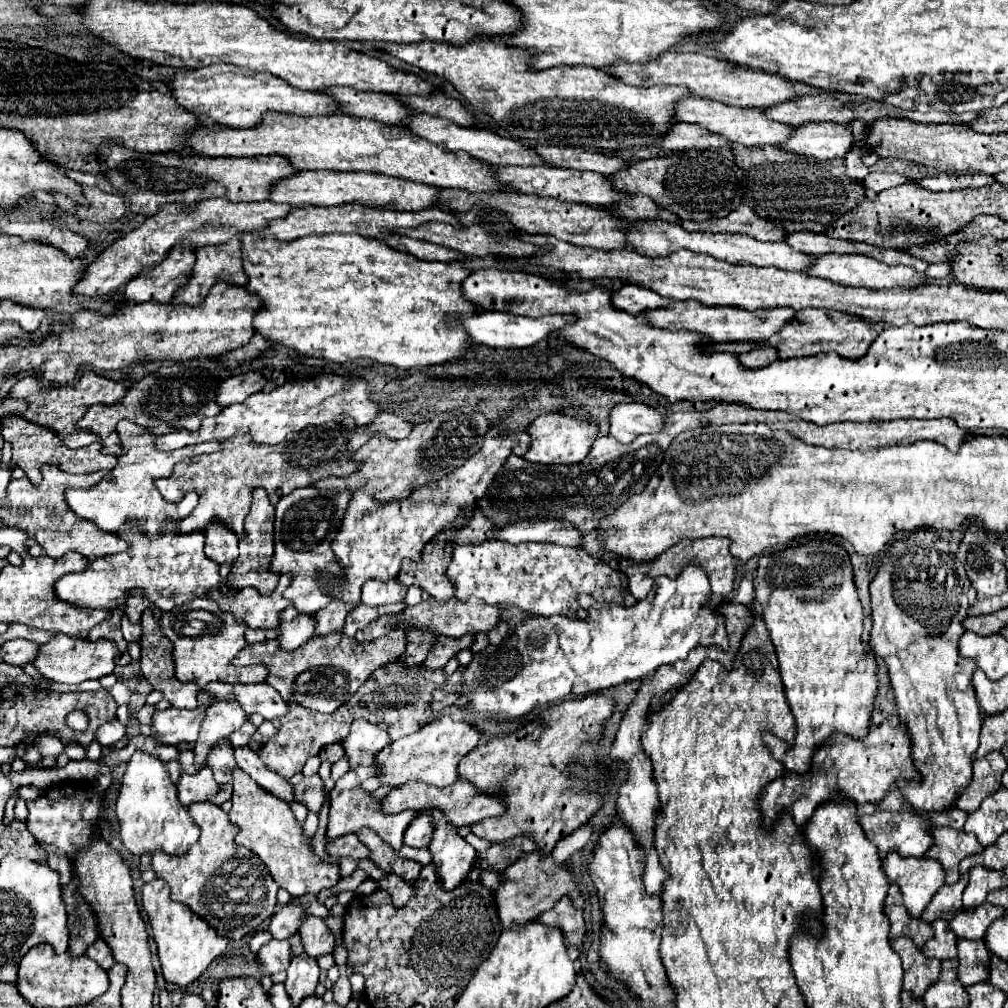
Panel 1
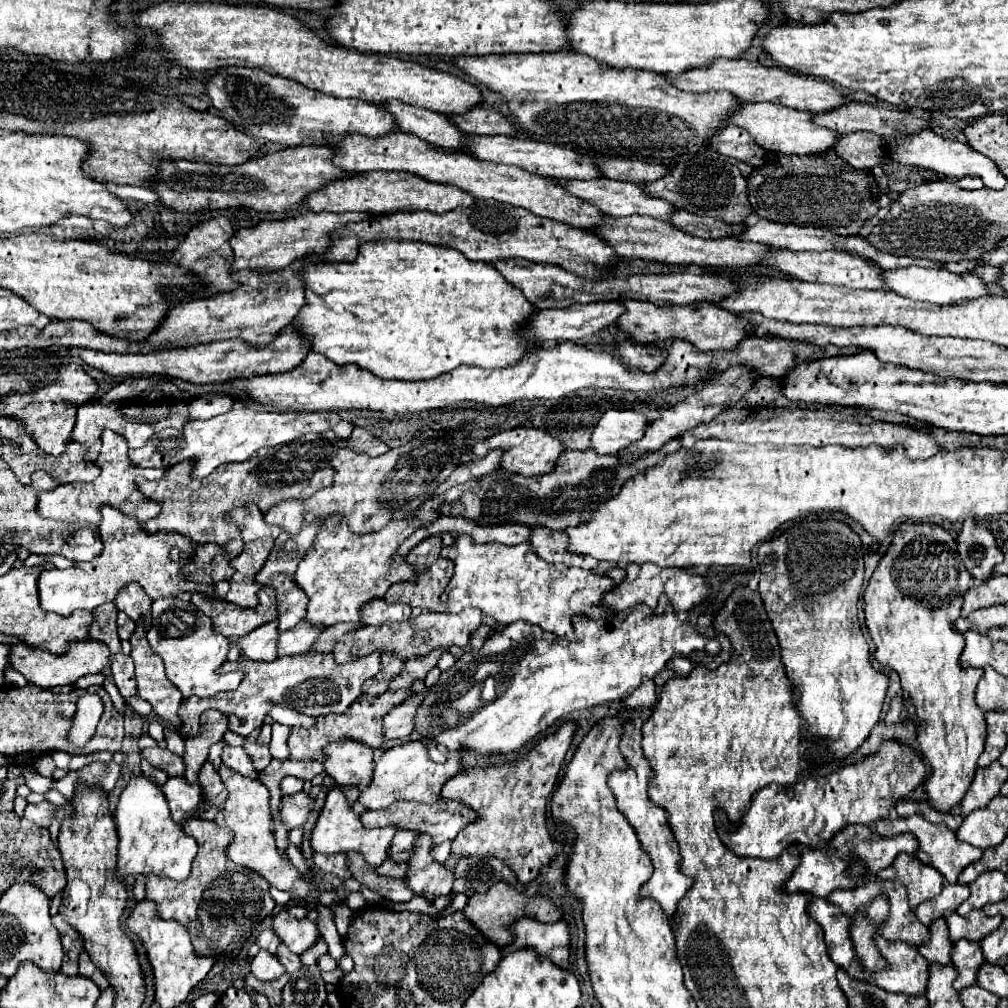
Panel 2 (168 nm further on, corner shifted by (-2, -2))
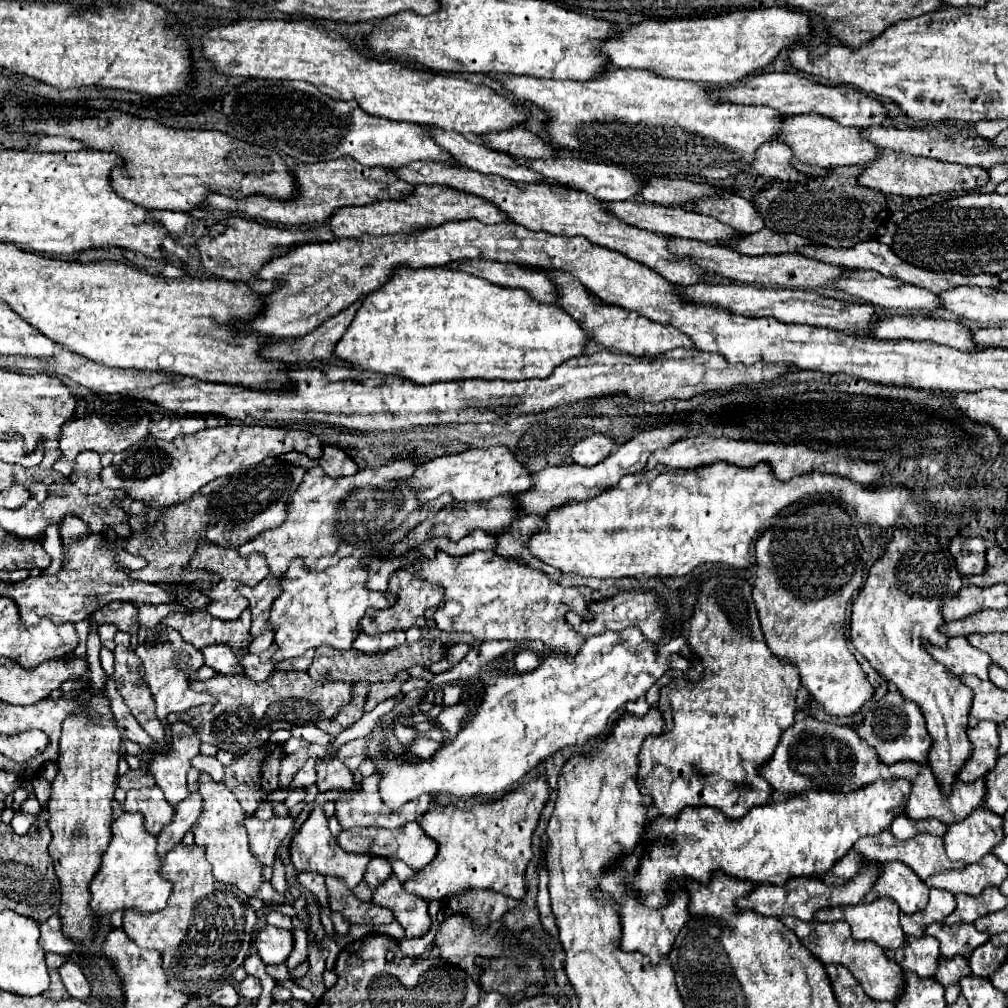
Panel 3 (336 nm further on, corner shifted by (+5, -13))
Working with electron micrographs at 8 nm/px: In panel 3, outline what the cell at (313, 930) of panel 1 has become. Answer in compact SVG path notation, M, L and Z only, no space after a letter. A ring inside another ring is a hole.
M262 926L254 938L254 944L266 964L284 964L292 952L292 932L276 926Z

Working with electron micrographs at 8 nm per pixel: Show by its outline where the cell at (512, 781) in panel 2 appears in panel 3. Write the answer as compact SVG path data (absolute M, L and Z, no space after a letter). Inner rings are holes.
M538 776L494 802L472 804L468 810L442 808L440 812L426 812L420 826L438 842L438 854L414 878L406 880L404 888L428 902L446 900L466 888L490 888L522 900L526 894L526 866L532 858L532 834L546 800L548 780Z

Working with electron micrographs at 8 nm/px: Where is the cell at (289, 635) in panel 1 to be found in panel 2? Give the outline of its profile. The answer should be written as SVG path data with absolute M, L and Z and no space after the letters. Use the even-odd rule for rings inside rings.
M269 621L255 631L243 635L243 637L227 637L229 643L233 643L239 653L253 661L273 661L277 659L277 639L279 631L275 631L275 621Z

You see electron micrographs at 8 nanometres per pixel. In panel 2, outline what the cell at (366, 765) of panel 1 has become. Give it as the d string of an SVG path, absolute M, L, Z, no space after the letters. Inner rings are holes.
M343 741L329 743L323 749L323 769L327 775L335 779L341 787L357 787L363 791L367 783L371 783L373 771L373 749L359 741Z

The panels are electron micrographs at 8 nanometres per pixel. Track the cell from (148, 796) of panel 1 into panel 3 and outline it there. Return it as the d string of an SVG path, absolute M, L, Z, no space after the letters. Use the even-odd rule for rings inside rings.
M122 814L112 824L112 840L102 856L102 866L90 884L92 910L96 916L110 916L118 908L138 908L140 912L156 912L166 906L172 882L160 876L162 858L156 852L156 836L144 830L142 814Z

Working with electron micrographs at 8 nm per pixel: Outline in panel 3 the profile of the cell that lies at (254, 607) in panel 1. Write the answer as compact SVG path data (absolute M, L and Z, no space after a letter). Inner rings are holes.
M248 608L234 622L214 618L206 610L194 610L188 614L170 612L162 620L162 624L176 628L182 634L182 638L192 646L196 646L198 650L210 644L228 644L240 648L248 642L248 638L252 638L252 634L248 634L248 626L250 626Z

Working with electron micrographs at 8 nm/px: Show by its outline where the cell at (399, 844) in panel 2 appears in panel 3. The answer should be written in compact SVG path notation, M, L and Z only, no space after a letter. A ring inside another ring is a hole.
M372 858L368 864L368 870L364 874L364 880L370 884L370 888L376 888L390 874L392 874L392 866L390 866L388 858Z

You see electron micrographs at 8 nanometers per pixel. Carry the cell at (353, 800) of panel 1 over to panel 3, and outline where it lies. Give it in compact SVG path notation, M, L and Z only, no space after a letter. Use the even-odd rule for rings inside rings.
M314 808L308 820L298 830L298 834L292 838L290 856L298 872L320 872L326 876L338 876L348 884L348 888L354 888L364 878L364 870L372 860L370 854L348 854L346 850L340 850L336 838L328 828L328 816L324 814L322 808Z

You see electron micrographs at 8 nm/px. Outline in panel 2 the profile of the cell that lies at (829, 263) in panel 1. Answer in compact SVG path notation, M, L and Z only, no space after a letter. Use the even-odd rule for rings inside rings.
M905 267L899 271L887 271L887 287L903 297L909 297L915 301L929 301L937 305L971 301L989 293L985 281L977 275L957 275L947 269L925 269L925 267Z

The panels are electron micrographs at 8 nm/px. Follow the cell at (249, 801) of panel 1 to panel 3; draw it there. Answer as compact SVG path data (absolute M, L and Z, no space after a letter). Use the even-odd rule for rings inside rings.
M200 774L200 794L204 798L204 812L198 818L198 824L192 828L194 842L206 846L206 858L212 864L212 874L220 882L228 882L248 896L256 894L258 884L264 882L260 860L250 852L248 834L244 828L244 810L240 802L236 802L234 794L224 786L224 782L212 782L208 774Z

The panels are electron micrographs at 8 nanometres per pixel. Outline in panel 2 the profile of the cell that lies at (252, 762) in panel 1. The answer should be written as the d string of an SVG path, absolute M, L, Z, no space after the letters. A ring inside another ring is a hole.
M223 747L223 753L221 753L221 761L223 765L227 765L229 769L241 773L243 777L255 777L257 779L257 771L247 755L245 749L239 749L239 747Z

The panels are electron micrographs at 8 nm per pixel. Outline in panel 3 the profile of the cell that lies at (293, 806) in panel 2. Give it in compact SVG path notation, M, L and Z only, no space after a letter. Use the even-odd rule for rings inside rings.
M248 816L244 822L250 838L250 850L254 856L264 864L272 864L282 840L286 834L294 830L294 818L292 816L272 816L270 820L262 822L254 816Z

